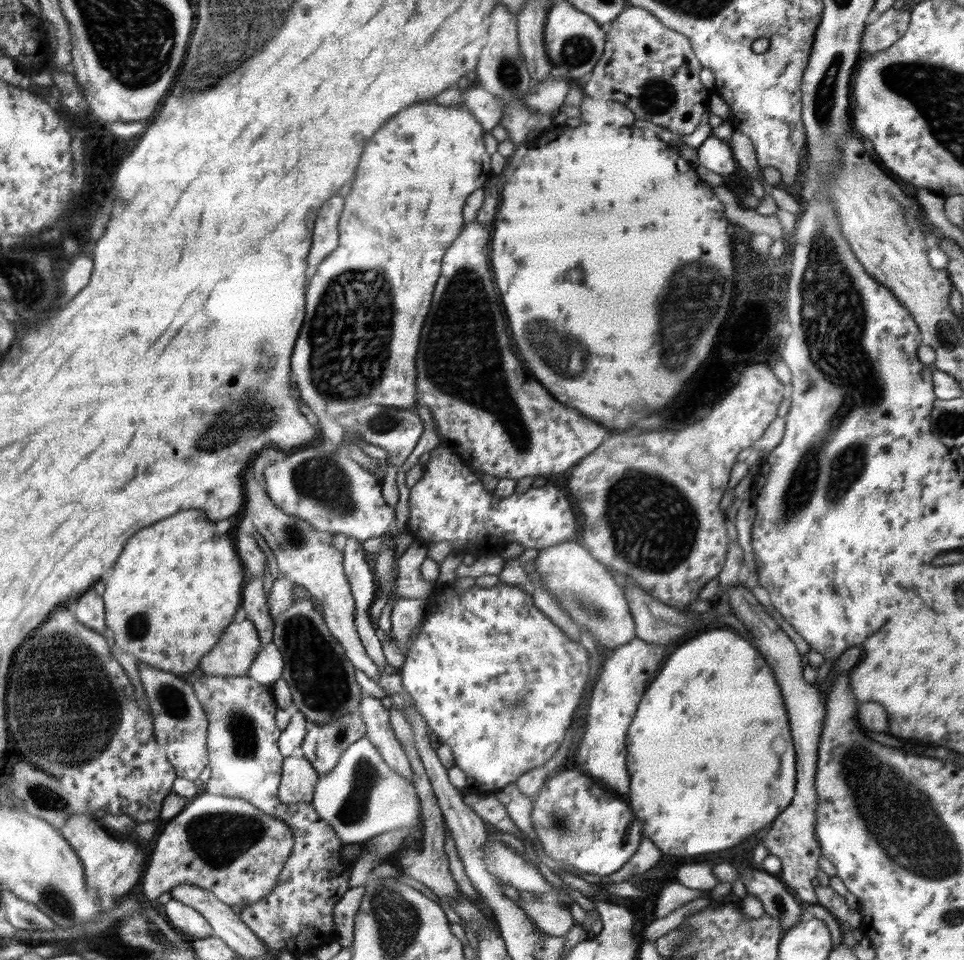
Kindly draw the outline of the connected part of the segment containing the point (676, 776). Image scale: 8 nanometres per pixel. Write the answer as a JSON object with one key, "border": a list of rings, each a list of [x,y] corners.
{"border":[[[731,629],[704,632],[668,656],[638,705],[626,750],[630,808],[640,818],[644,836],[664,854],[696,856],[739,845],[766,824],[774,823],[794,796],[794,748],[780,688],[761,652]]]}

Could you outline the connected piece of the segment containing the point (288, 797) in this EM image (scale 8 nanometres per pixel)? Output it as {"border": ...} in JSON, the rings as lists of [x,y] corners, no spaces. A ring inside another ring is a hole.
{"border":[[[289,756],[283,758],[278,800],[282,804],[310,804],[314,795],[314,787],[319,780],[319,774],[304,758]]]}

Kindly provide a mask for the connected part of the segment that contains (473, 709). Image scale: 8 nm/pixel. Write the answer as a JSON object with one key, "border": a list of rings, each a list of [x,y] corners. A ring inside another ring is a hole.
{"border":[[[496,584],[492,588],[480,588],[476,585],[461,592],[452,586],[438,598],[433,597],[428,601],[427,613],[420,632],[414,643],[406,652],[406,660],[400,670],[404,690],[416,701],[417,711],[424,717],[427,726],[438,738],[443,750],[452,752],[455,765],[462,769],[474,793],[493,793],[494,789],[500,790],[508,784],[515,783],[518,776],[534,767],[552,764],[553,755],[562,744],[564,736],[572,724],[574,710],[580,704],[584,686],[588,682],[590,663],[586,649],[575,640],[566,636],[558,625],[554,624],[536,605],[533,598],[520,588],[506,584]]]}

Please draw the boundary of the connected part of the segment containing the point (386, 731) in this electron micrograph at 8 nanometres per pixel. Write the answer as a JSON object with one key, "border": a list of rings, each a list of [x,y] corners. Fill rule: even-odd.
{"border":[[[362,697],[360,706],[362,720],[366,723],[366,738],[375,744],[384,762],[404,779],[412,783],[413,770],[405,755],[400,741],[396,738],[390,719],[389,710],[377,697]]]}

